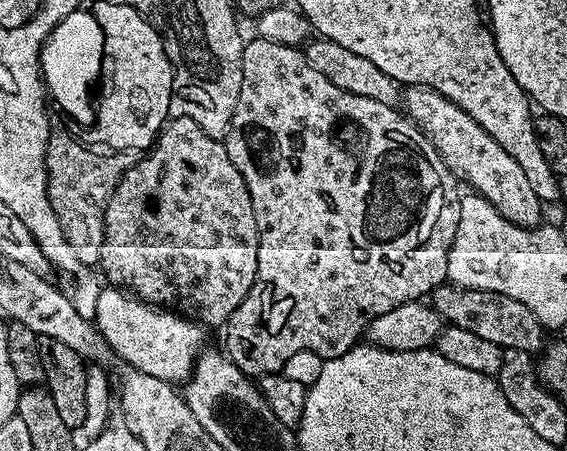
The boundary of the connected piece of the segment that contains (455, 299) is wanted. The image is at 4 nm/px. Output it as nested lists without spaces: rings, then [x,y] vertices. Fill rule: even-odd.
[[[446,283],[433,290],[431,304],[442,322],[463,327],[463,331],[471,331],[495,343],[500,349],[518,349],[537,355],[547,344],[547,329],[542,325],[540,316],[532,304],[520,301],[517,297],[486,289],[461,289],[458,285]]]

